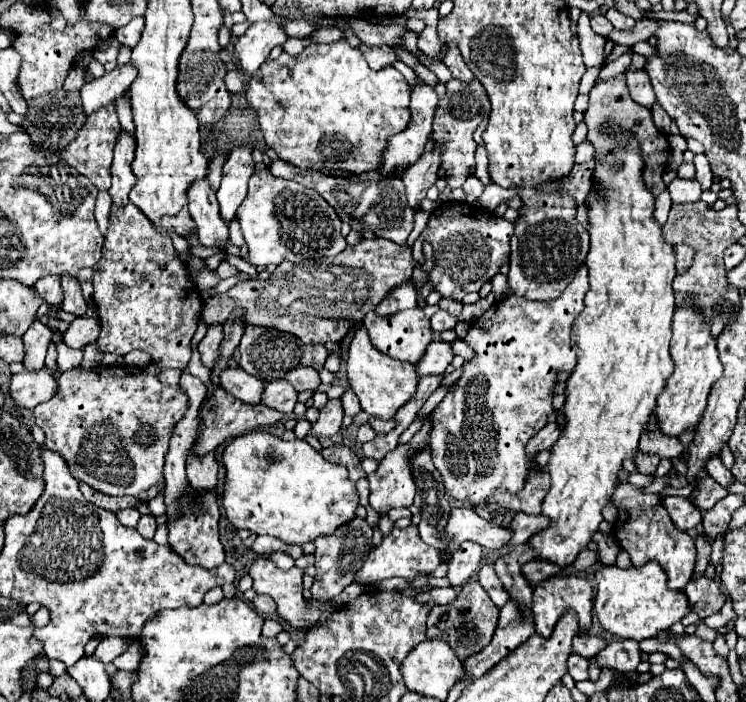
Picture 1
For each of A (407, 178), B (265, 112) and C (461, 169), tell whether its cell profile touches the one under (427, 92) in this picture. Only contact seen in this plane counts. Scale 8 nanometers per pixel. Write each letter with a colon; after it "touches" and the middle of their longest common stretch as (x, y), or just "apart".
A: touches (411, 164)
B: touches (400, 130)
C: touches (433, 117)

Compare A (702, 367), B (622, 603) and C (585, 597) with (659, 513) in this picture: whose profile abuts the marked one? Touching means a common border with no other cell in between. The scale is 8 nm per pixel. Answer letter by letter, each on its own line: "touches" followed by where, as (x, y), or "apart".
A: apart
B: touches (662, 569)
C: apart

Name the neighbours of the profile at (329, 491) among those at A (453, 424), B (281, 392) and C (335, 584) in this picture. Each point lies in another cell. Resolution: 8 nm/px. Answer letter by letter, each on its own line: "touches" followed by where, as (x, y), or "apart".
A: apart
B: apart
C: touches (334, 530)

